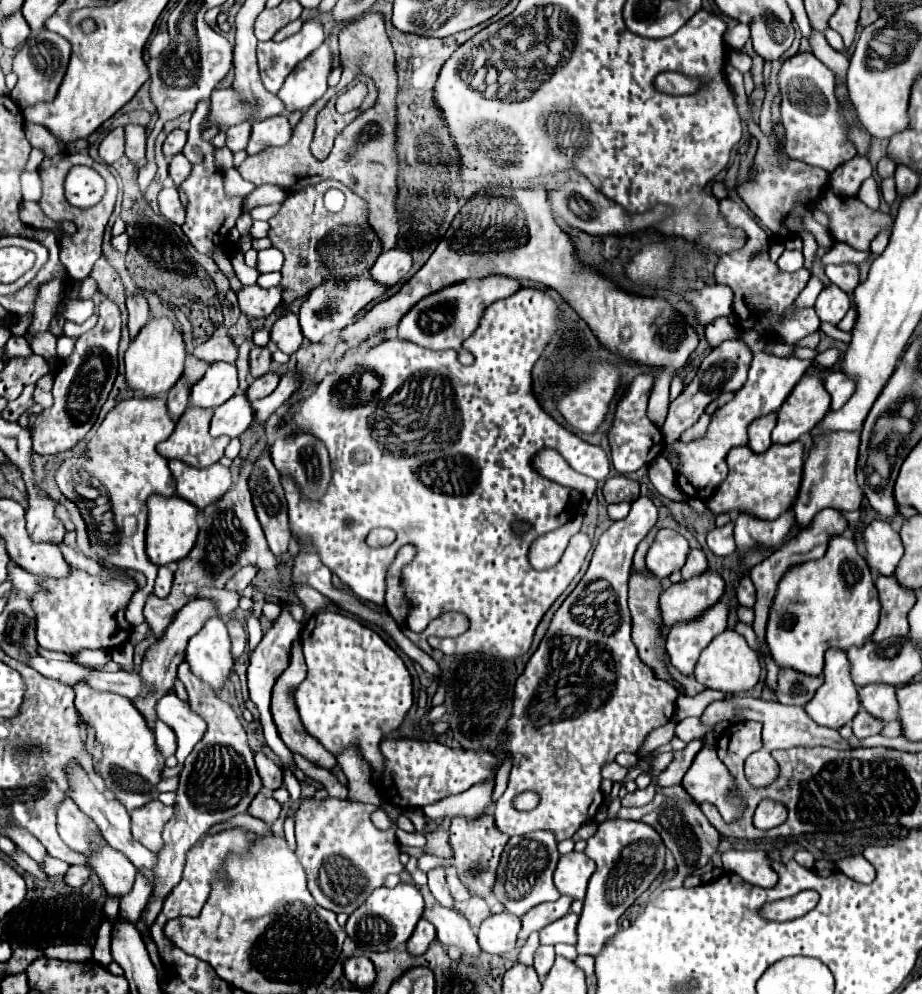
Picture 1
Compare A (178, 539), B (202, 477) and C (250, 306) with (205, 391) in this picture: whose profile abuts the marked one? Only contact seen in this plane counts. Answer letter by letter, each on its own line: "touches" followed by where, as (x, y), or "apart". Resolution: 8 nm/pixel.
A: apart
B: apart
C: apart

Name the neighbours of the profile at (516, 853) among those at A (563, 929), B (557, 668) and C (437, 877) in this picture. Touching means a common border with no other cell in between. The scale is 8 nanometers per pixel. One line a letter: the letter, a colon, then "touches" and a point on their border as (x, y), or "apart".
A: apart
B: touches (538, 829)
C: apart

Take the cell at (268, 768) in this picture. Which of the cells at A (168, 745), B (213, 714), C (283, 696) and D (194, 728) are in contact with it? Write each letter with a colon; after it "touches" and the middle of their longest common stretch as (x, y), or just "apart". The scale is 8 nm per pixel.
A: apart
B: touches (257, 770)
C: apart
D: apart

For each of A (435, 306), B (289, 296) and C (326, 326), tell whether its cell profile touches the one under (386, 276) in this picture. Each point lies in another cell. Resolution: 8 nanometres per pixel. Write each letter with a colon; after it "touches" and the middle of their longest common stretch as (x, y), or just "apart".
A: apart
B: touches (374, 263)
C: touches (377, 281)

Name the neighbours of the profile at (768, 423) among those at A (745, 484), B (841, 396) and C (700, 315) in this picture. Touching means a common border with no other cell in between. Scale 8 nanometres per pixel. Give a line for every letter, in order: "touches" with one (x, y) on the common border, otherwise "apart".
A: touches (755, 451)
B: apart
C: apart

